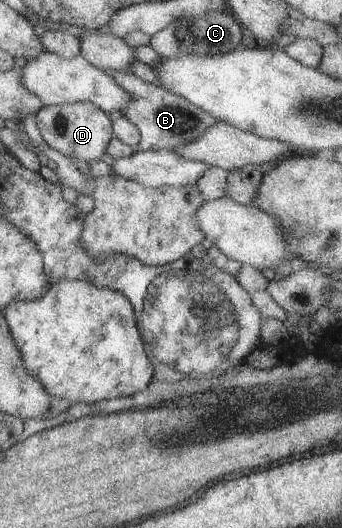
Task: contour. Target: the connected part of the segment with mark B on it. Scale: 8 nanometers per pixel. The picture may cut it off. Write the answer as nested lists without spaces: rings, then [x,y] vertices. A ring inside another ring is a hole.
[[[114,71],[110,72],[109,75],[130,96],[130,102],[126,102],[126,106],[120,112],[138,127],[141,134],[139,148],[142,151],[150,151],[154,146],[158,149],[172,151],[174,148],[178,148],[180,144],[184,146],[188,142],[202,138],[204,132],[218,122],[212,114],[204,112],[202,108],[194,106],[192,102],[164,90],[161,86],[140,79],[132,71]]]

